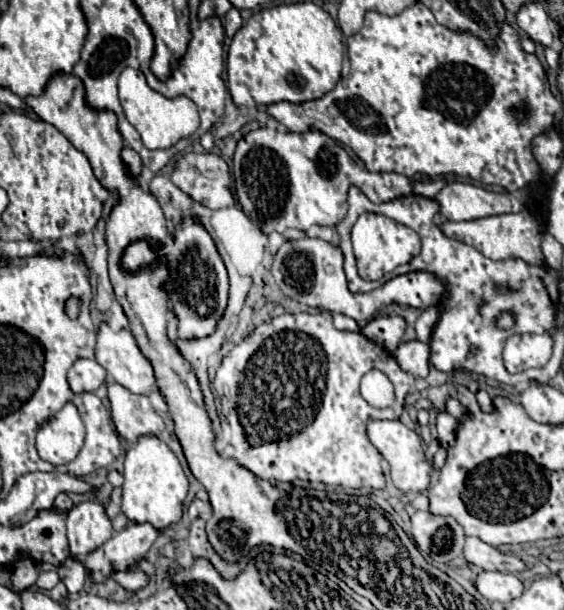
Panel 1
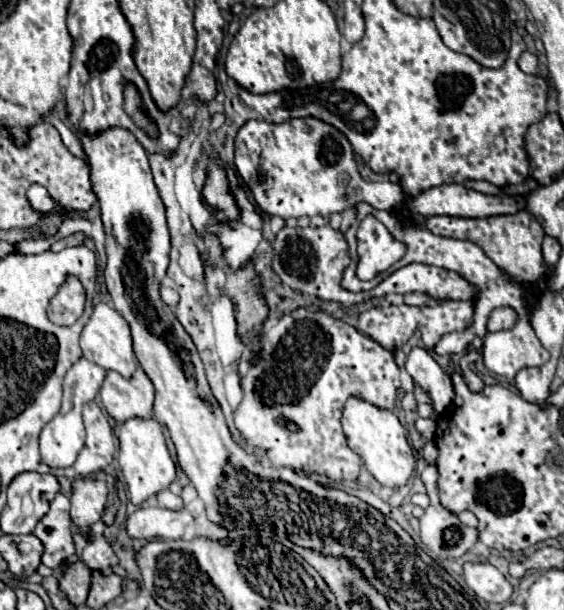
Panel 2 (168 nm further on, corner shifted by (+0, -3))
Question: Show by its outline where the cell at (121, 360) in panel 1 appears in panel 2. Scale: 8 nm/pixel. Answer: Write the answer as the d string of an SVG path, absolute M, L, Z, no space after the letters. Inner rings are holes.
M97 304L91 320L87 322L87 326L81 332L81 350L83 356L95 364L99 364L105 370L115 370L119 372L123 378L131 378L135 374L137 368L137 358L133 352L133 342L131 342L131 332L127 322L123 320L121 314L115 312L113 306L109 304Z

